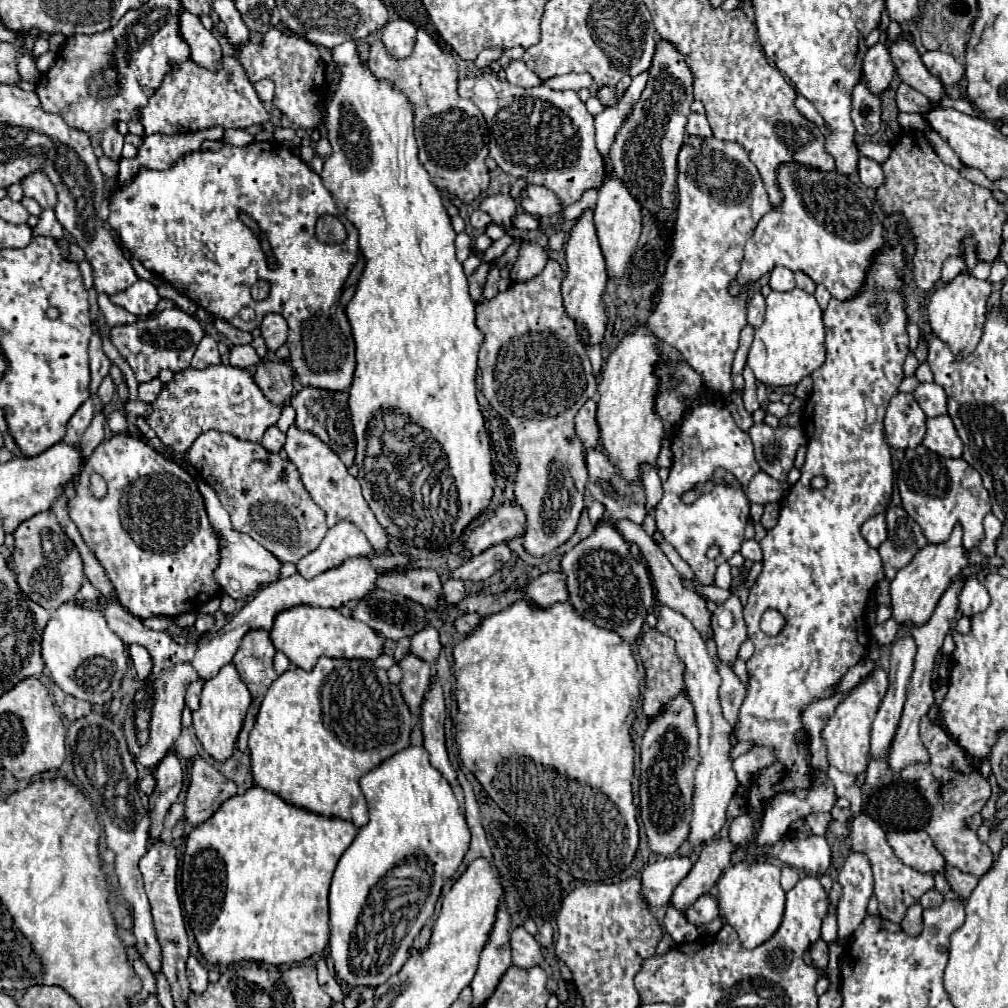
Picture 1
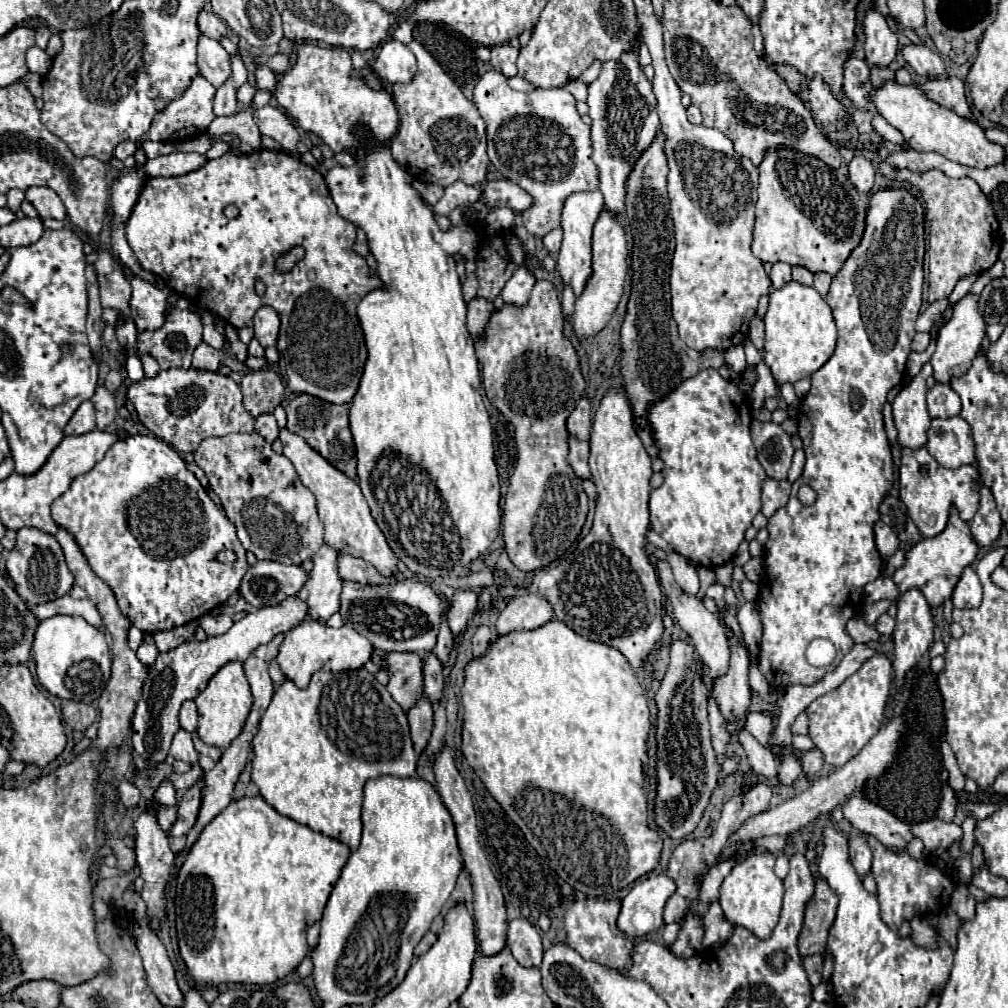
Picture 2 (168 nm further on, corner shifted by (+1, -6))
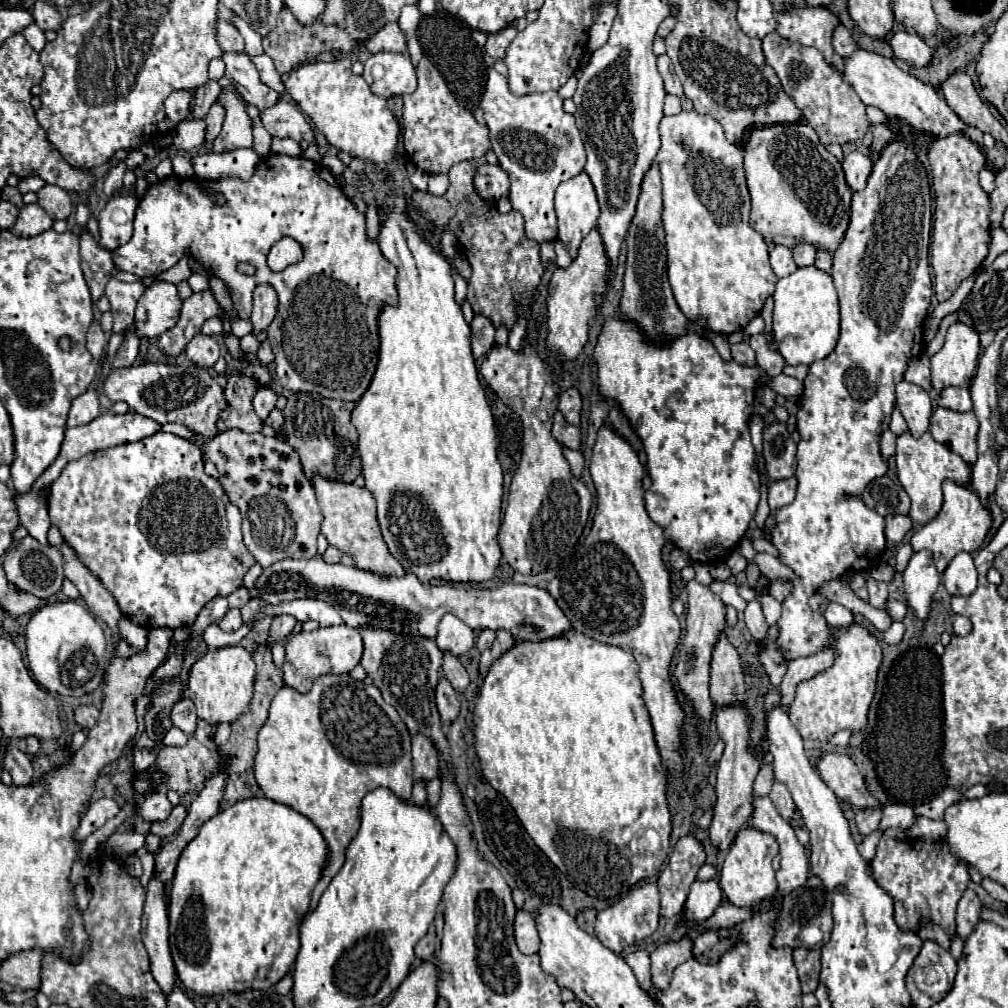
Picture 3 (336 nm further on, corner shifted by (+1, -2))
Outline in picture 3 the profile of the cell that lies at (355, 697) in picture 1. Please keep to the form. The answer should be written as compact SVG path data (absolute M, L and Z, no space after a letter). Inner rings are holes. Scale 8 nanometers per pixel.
M327 674L327 676L321 676L313 682L313 688L311 692L307 694L299 694L297 690L289 688L289 686L283 686L277 696L273 698L271 702L271 708L269 708L269 718L267 722L263 724L263 728L259 730L259 736L257 736L257 746L259 746L259 752L255 756L254 764L254 776L259 784L259 788L263 790L263 794L269 798L269 800L275 800L275 802L281 802L285 806L291 806L293 810L301 812L303 816L307 816L317 828L319 832L323 834L325 842L327 842L327 848L329 848L329 856L327 856L327 866L323 868L321 872L321 878L317 882L317 886L313 888L311 892L310 910L315 909L315 904L318 904L319 898L325 892L325 886L329 886L331 878L337 874L337 870L341 868L341 862L345 860L345 846L351 842L353 834L357 834L359 830L359 812L361 812L361 800L367 792L375 790L375 788L387 788L391 790L397 798L401 800L411 800L411 788L413 788L413 768L411 768L411 736L409 732L405 730L405 724L401 722L399 714L393 710L393 706L389 706L383 698L381 698L381 692L373 686L373 684L363 684L359 680L353 680L349 674L341 674L341 676L333 676L333 674Z

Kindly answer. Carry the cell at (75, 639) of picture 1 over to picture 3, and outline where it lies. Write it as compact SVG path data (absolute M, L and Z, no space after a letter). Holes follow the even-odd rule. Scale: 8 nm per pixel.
M57 600L31 614L27 628L27 660L35 680L59 696L83 696L93 692L105 672L107 640L99 622L77 600Z

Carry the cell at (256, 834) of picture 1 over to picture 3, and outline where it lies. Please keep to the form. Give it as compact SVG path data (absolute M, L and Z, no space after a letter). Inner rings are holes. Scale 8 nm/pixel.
M247 798L241 802L235 802L233 806L227 806L225 810L221 810L217 816L213 816L209 822L205 822L199 830L199 834L185 846L185 850L179 856L177 862L177 870L173 876L173 884L171 884L171 894L169 894L169 944L171 944L171 956L175 962L175 970L177 976L181 980L181 984L199 994L199 996L217 996L219 992L243 992L243 990L269 990L273 984L277 984L293 966L295 958L297 958L297 950L299 950L299 920L301 914L305 914L309 910L309 900L311 900L311 892L315 888L315 884L321 878L321 870L325 868L327 862L327 844L321 836L321 832L315 828L315 824L305 818L303 814L295 812L293 808L273 802L269 798Z

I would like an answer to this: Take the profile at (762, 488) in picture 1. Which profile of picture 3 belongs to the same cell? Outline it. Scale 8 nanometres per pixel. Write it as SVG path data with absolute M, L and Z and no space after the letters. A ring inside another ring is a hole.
M797 478L771 482L771 486L769 486L769 508L777 510L777 508L791 504L795 494L797 494Z

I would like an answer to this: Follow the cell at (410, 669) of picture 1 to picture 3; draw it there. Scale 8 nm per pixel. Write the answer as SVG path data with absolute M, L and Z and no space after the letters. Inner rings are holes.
M421 734L413 736L413 778L431 782L439 776L439 758L437 750L429 738L421 738Z

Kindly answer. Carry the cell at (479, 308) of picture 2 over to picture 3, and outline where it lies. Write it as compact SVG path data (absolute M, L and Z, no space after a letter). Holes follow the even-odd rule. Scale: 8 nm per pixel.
M479 314L471 322L471 348L475 360L483 358L495 344L495 326L487 318L481 318Z

